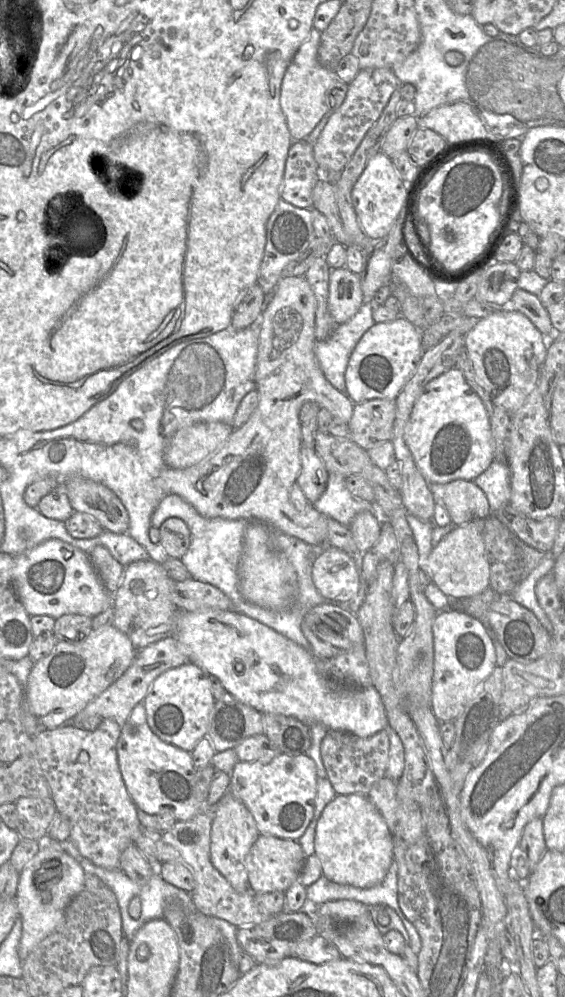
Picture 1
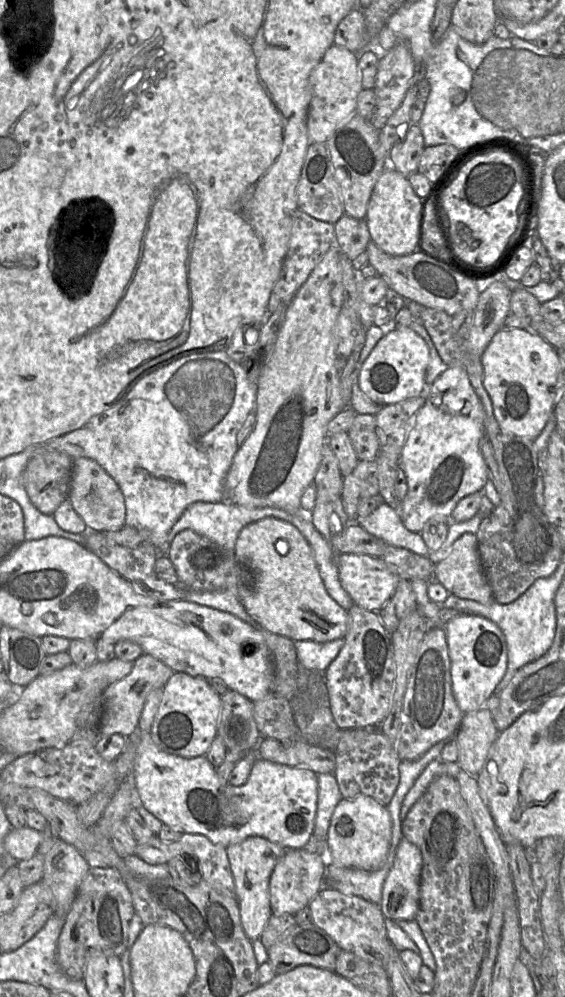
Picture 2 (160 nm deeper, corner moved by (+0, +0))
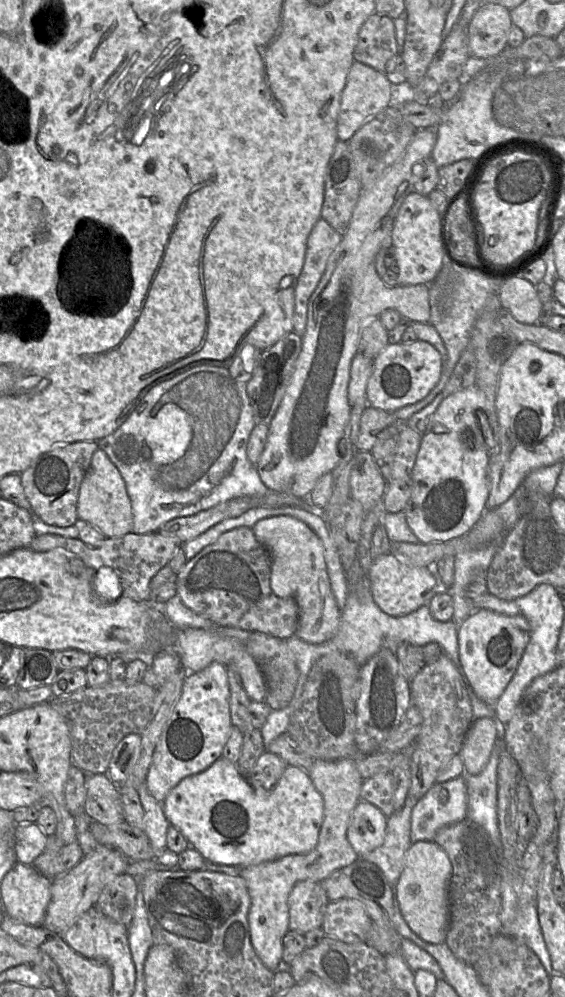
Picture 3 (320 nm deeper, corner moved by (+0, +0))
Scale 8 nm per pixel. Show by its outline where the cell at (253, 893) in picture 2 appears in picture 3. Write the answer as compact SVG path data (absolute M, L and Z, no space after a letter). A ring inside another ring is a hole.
M355 758L337 761L315 760L308 774L323 798L323 822L315 848L305 854L290 854L257 865L240 867L250 895L248 923L251 943L263 964L272 972L284 967L283 939L289 927L288 898L294 885L300 881L322 882L335 871L359 859L347 839L347 827L351 813L361 800L363 778L357 770Z

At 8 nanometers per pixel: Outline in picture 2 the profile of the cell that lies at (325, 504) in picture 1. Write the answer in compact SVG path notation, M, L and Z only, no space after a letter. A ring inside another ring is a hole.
M383 503L364 519L355 522L368 533L388 545L429 557L430 551L419 533L409 531L403 524L400 511Z

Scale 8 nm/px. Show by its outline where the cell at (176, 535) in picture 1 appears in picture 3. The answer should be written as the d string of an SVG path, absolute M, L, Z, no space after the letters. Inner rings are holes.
M251 528L227 531L187 560L177 574L177 595L194 613L221 627L262 632L280 639L295 636L299 610L292 598L277 597L270 586L271 557Z

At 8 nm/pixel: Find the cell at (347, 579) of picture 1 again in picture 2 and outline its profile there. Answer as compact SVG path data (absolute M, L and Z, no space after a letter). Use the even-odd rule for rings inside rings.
M364 554L335 555L339 580L354 604L378 612L390 599L400 579L381 558Z

